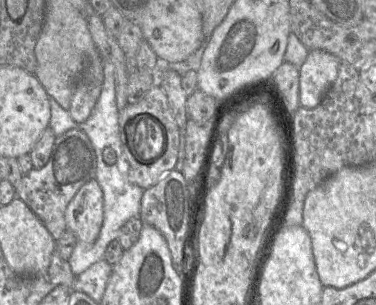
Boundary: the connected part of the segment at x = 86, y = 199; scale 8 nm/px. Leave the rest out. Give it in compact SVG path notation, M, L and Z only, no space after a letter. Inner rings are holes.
M96 179L85 183L69 202L65 222L78 241L97 240L103 224L103 192Z

